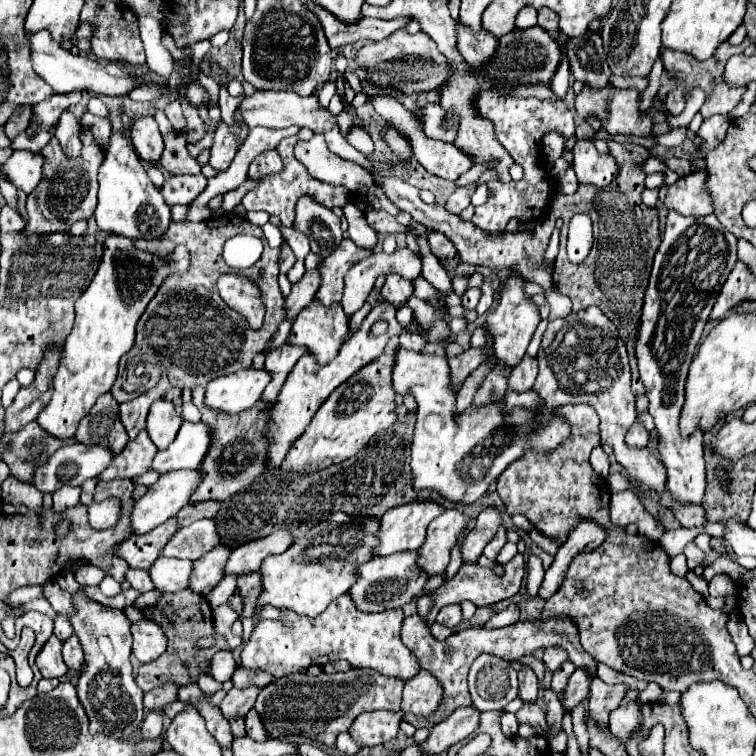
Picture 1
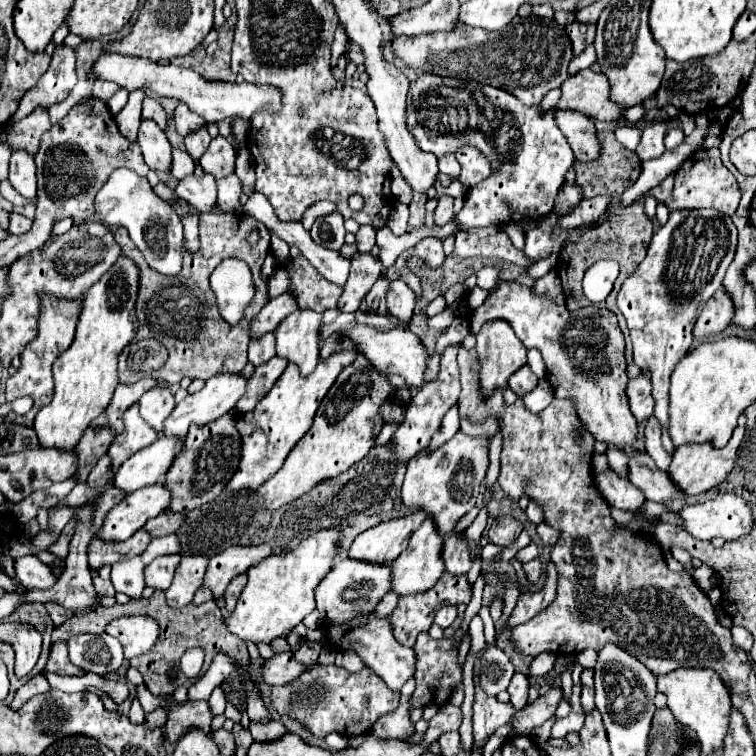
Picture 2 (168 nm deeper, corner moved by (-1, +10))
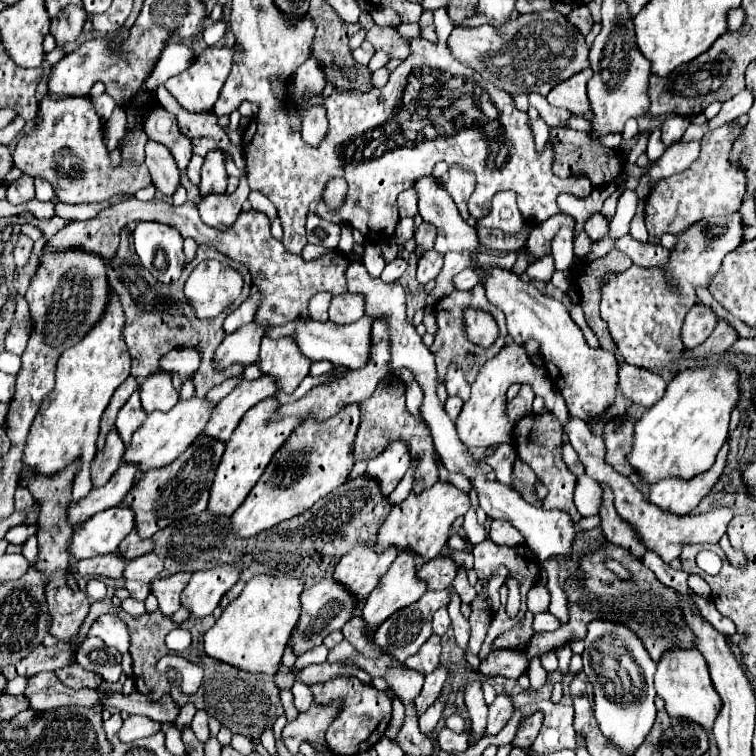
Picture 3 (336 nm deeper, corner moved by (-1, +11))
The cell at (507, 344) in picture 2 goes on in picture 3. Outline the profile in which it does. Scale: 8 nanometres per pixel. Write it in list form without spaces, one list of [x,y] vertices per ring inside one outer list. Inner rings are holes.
[[[507,345],[495,357],[487,359],[481,365],[481,369],[479,369],[479,373],[471,385],[471,397],[463,405],[463,411],[457,419],[457,433],[469,449],[471,447],[489,447],[489,445],[497,445],[497,443],[513,443],[513,439],[511,439],[513,425],[509,423],[509,419],[505,419],[507,417],[505,393],[513,383],[531,383],[535,387],[533,391],[537,395],[543,395],[545,407],[559,417],[561,425],[564,427],[568,423],[567,405],[565,405],[559,389],[555,385],[547,385],[549,383],[547,373],[543,369],[535,369],[535,365],[531,363],[529,355],[525,353],[525,349],[521,345]]]

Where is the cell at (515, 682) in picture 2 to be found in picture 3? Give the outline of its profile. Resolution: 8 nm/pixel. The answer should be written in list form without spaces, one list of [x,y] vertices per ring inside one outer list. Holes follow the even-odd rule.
[[[501,693],[491,705],[489,705],[489,717],[487,717],[487,735],[495,735],[499,733],[507,721],[513,717],[515,713],[515,705],[513,705],[513,697],[507,693]]]

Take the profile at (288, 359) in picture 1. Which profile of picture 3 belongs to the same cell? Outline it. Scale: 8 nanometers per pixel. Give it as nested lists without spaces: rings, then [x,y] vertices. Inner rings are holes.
[[[261,375],[255,381],[243,379],[225,399],[221,399],[217,409],[213,411],[213,417],[203,429],[203,435],[227,441],[235,431],[235,427],[239,425],[241,417],[253,405],[257,405],[275,391],[277,391],[277,379],[273,379],[271,375]]]

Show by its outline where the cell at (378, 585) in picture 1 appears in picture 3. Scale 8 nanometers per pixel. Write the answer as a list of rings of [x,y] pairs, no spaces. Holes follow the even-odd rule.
[[[327,577],[319,583],[315,583],[313,587],[305,589],[303,595],[301,595],[301,619],[299,619],[299,627],[295,629],[293,637],[289,639],[289,643],[293,645],[293,651],[297,655],[305,653],[307,649],[311,647],[317,647],[321,645],[323,637],[327,637],[329,633],[333,631],[341,631],[345,623],[349,623],[353,617],[355,617],[355,609],[357,609],[359,601],[357,597],[343,585],[339,583],[337,579],[333,577]]]

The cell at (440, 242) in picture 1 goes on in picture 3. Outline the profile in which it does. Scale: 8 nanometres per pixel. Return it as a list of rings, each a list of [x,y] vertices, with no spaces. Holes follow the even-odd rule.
[[[435,249],[425,251],[425,253],[421,255],[419,267],[417,267],[417,279],[419,279],[419,283],[425,285],[425,283],[429,283],[431,279],[435,279],[435,277],[439,275],[441,267],[443,267],[443,255],[437,253]]]

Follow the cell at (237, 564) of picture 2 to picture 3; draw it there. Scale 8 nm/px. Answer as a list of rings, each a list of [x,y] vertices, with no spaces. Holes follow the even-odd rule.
[[[221,563],[205,571],[193,573],[189,585],[181,593],[181,603],[191,609],[195,617],[205,617],[215,611],[223,593],[239,581],[241,567],[235,563]]]

